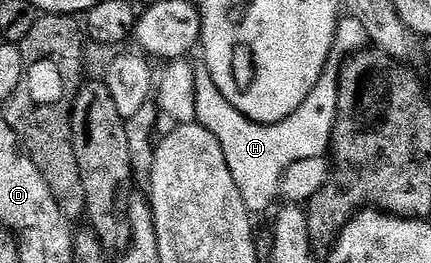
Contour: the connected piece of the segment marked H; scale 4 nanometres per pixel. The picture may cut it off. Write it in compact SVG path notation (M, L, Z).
M347 22L344 30L338 27L330 59L316 86L288 118L275 124L258 124L240 114L240 110L220 94L208 69L195 67L197 123L204 125L220 144L224 162L228 162L228 170L232 170L236 190L240 190L240 198L244 198L244 206L250 213L266 212L270 203L279 199L284 170L288 170L292 162L320 157L329 151L339 104L339 86L334 81L336 60L353 55L366 41L365 30L356 30L352 24L348 28Z

